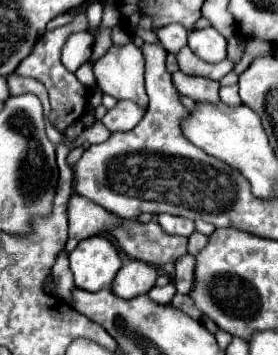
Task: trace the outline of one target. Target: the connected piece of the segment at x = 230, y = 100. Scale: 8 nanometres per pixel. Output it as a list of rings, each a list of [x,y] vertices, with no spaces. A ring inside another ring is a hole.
[[[226,86],[226,88],[220,88],[220,100],[228,106],[236,106],[236,104],[242,104],[240,102],[240,96],[238,96],[238,86]]]

